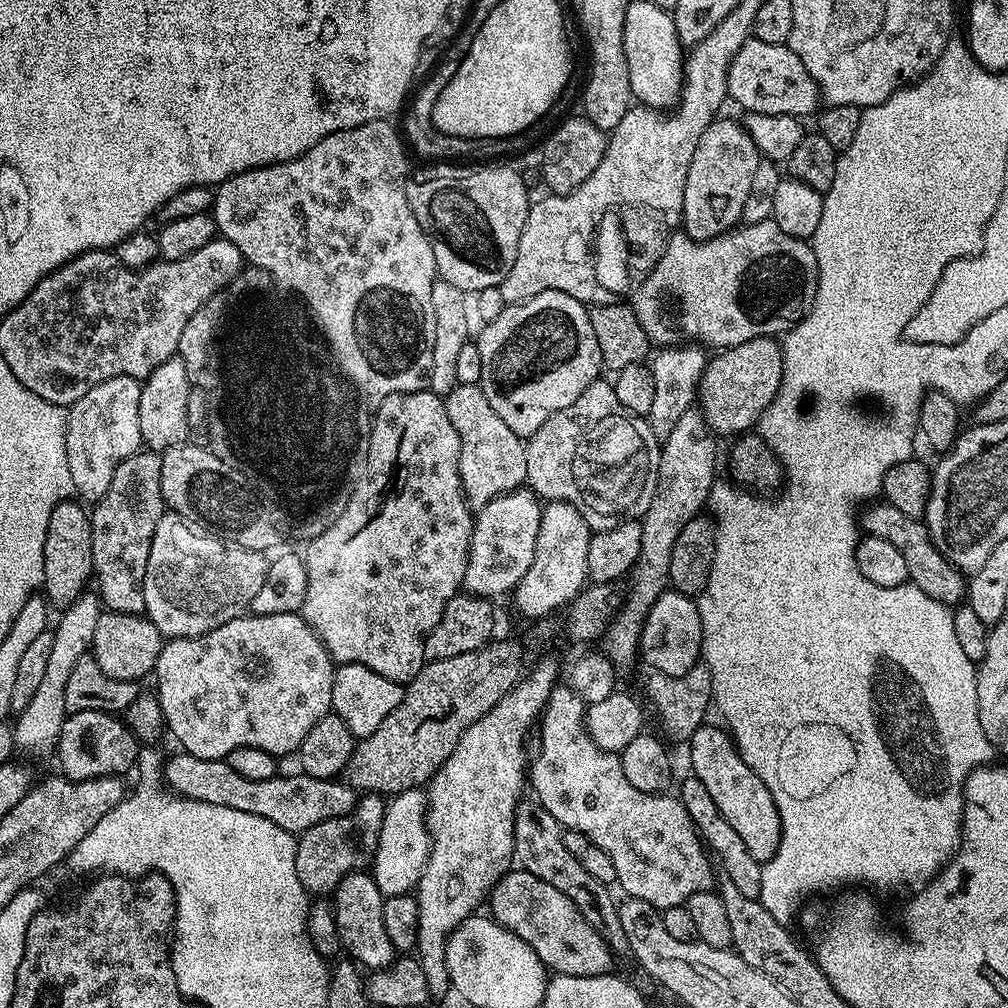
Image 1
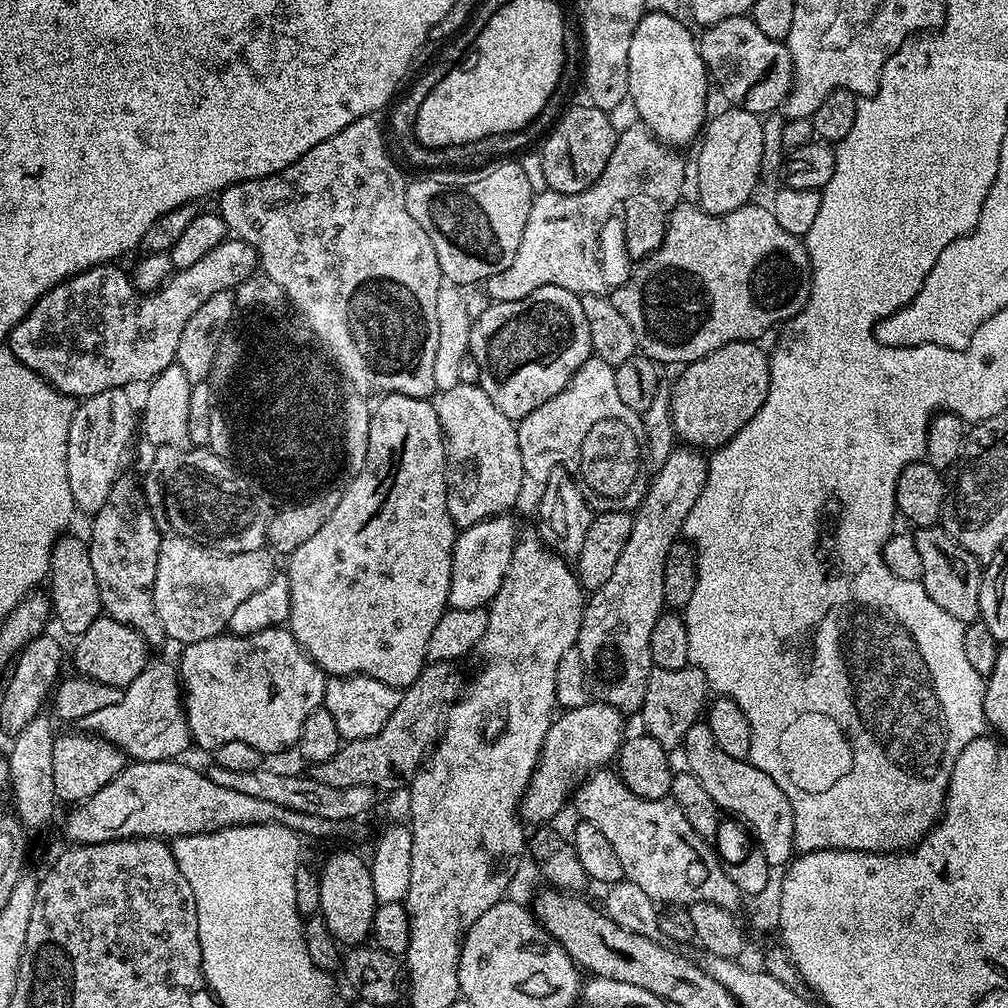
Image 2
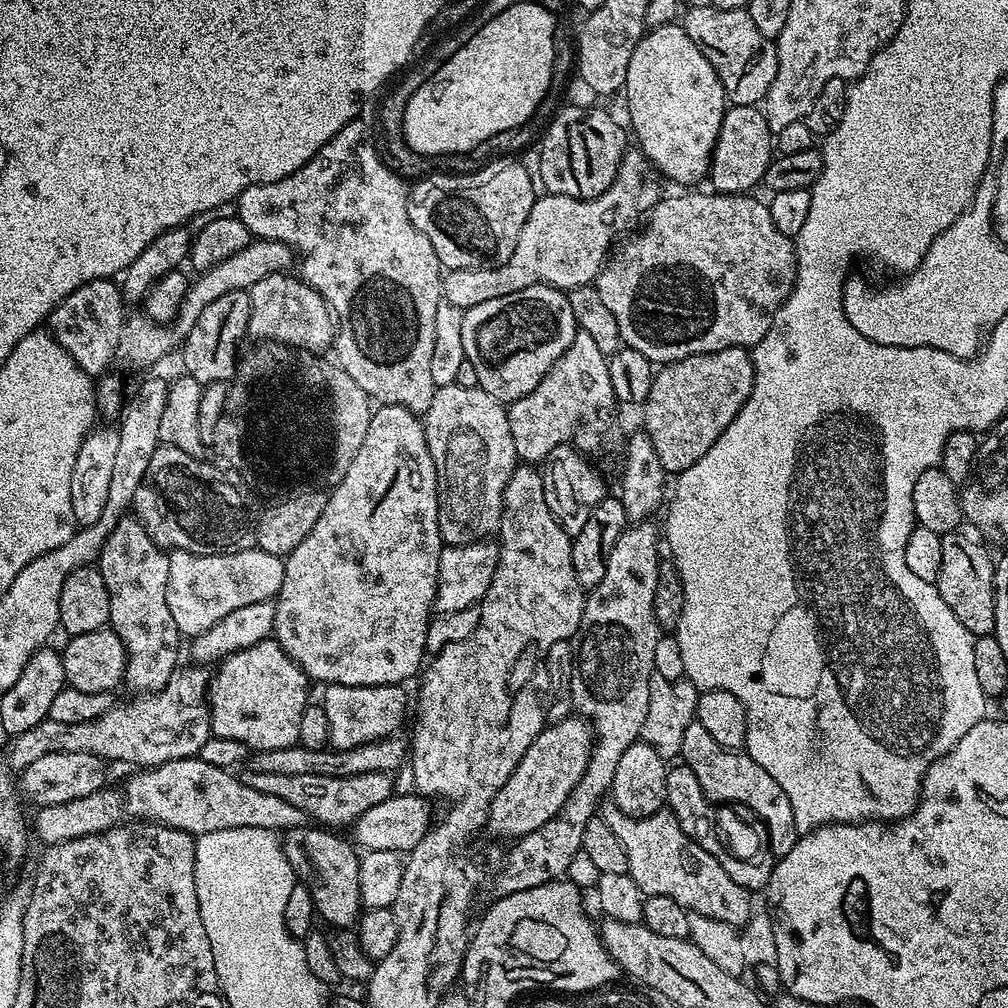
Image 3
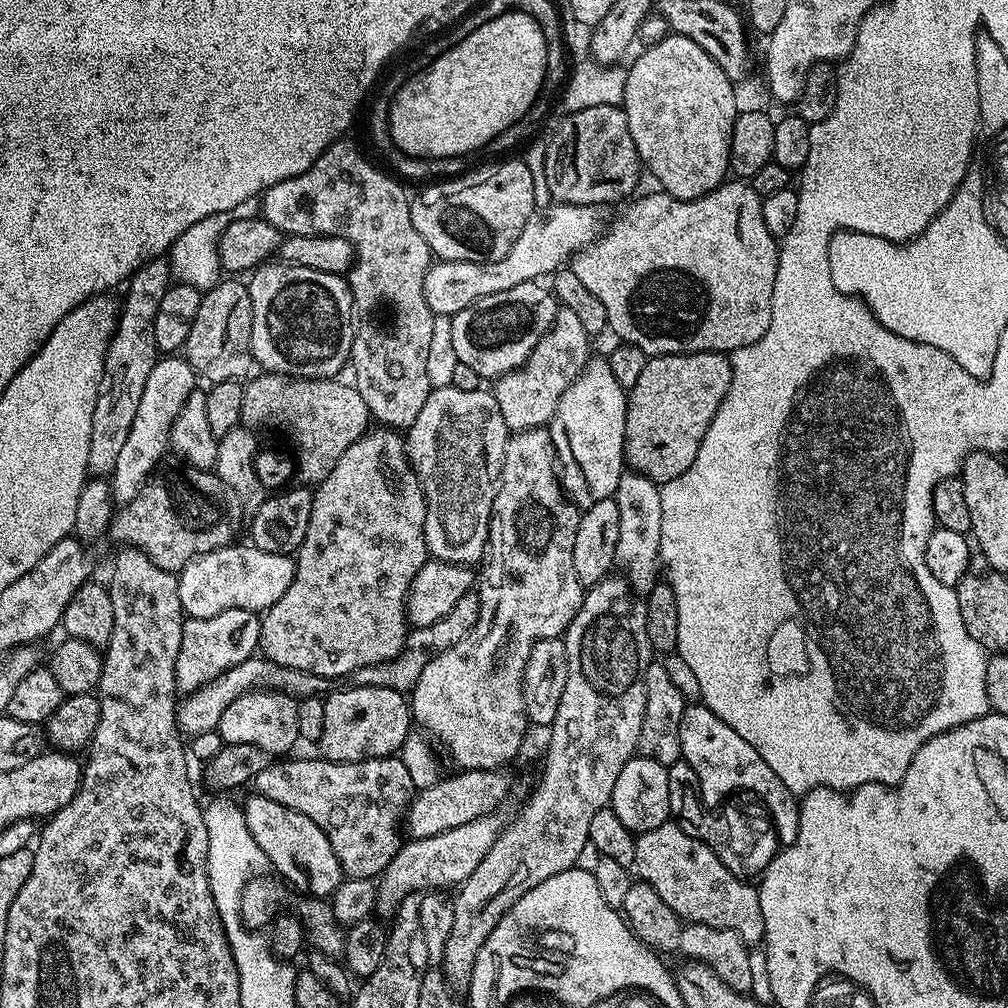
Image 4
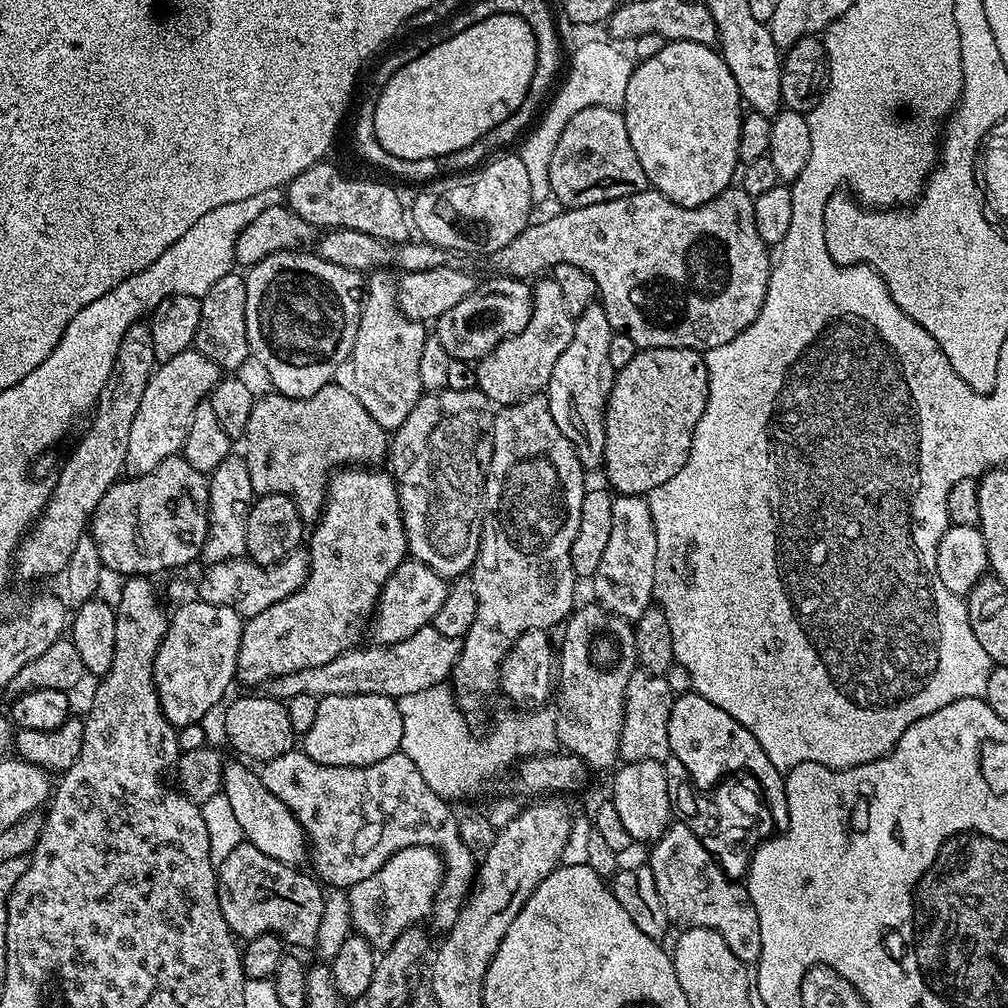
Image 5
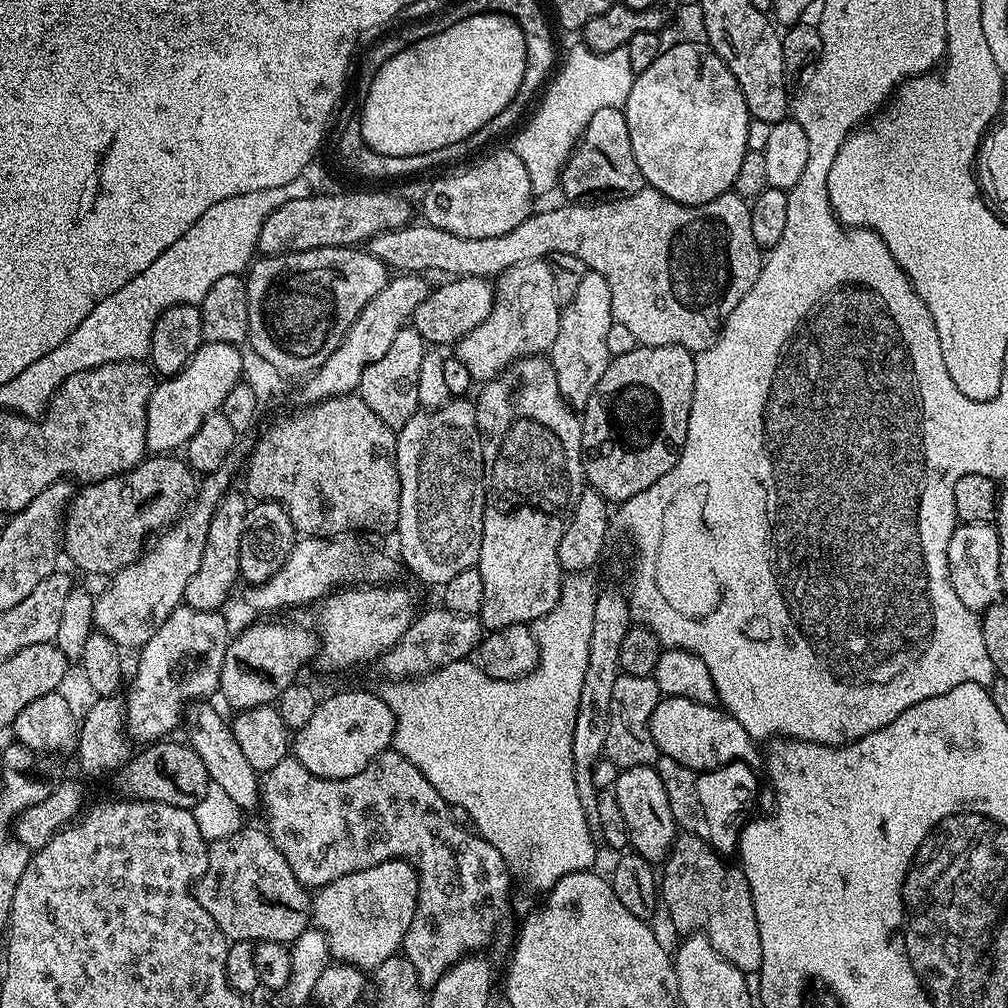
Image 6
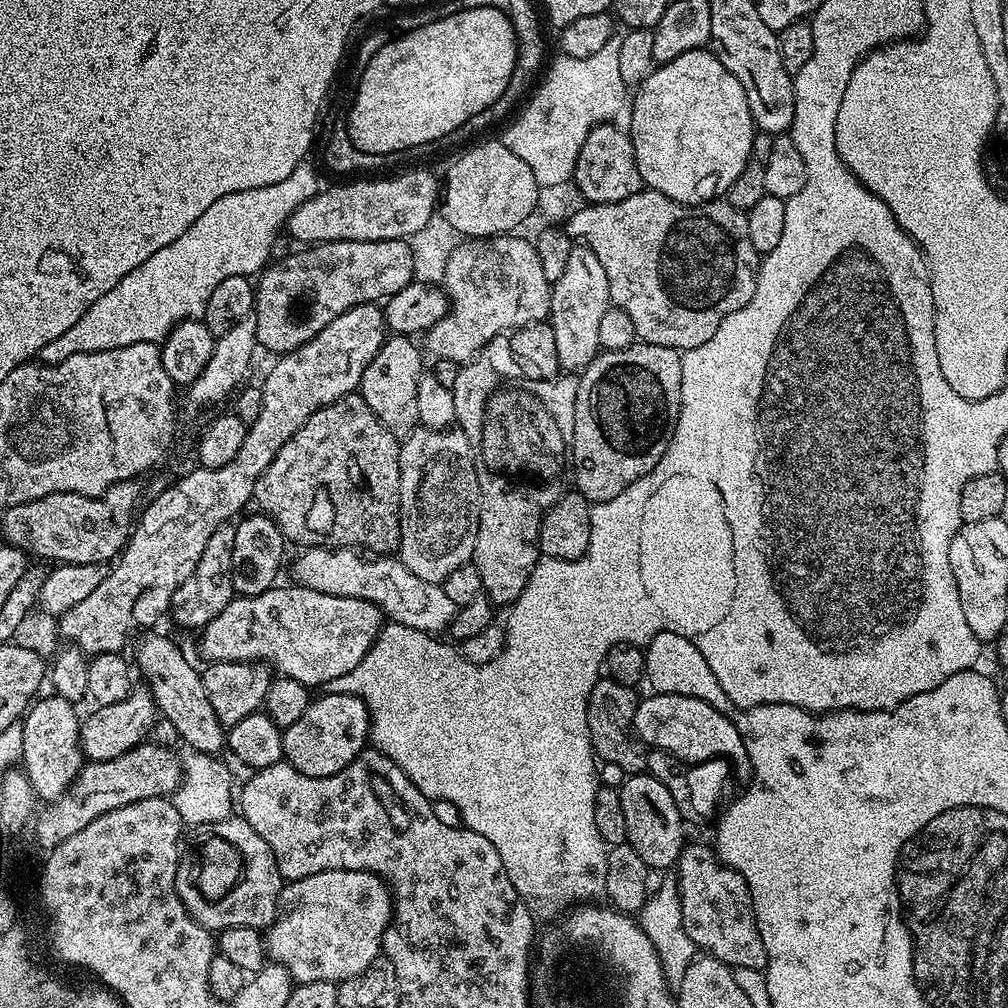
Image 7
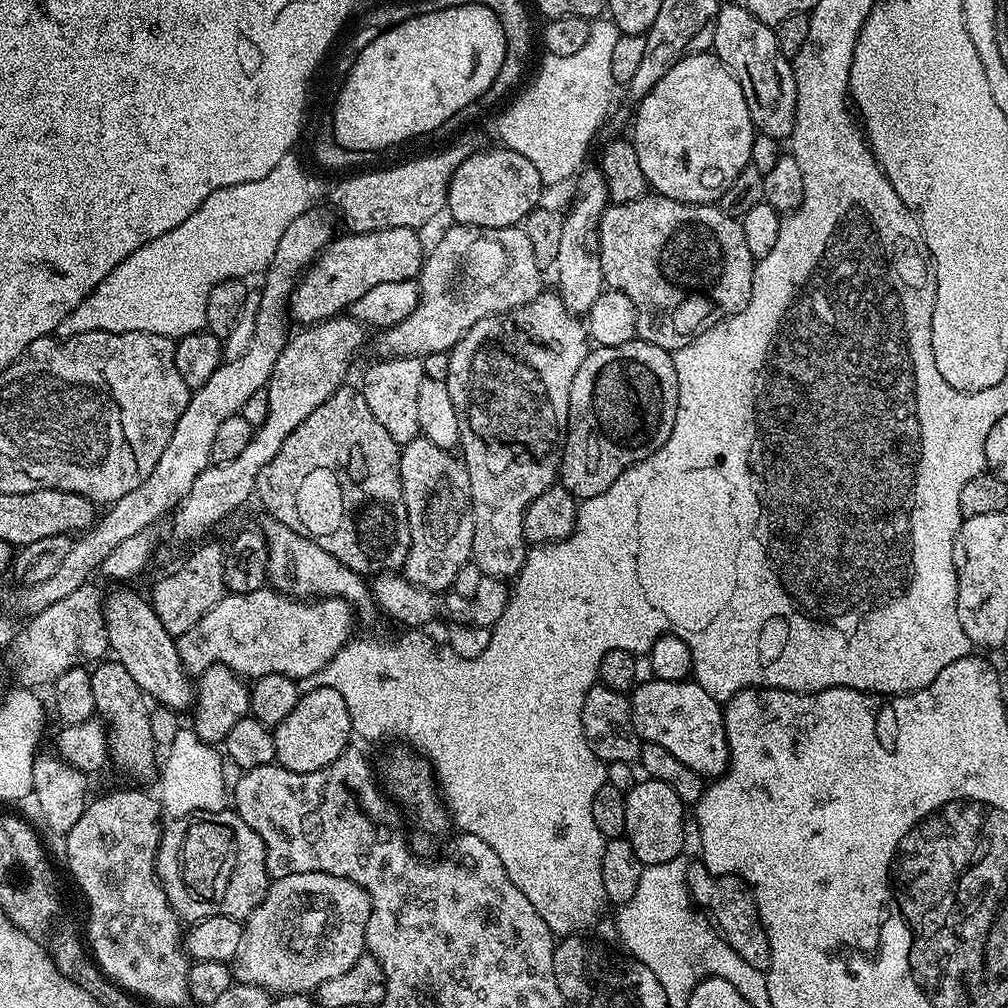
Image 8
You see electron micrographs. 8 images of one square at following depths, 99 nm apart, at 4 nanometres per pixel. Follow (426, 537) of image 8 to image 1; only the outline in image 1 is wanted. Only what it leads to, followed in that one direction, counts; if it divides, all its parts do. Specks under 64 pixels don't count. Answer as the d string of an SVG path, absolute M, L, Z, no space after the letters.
M457 384L456 389L444 400L446 414L454 422L460 439L460 477L468 507L473 510L485 508L491 500L504 492L515 492L527 481L525 441L494 414L486 394L479 384Z

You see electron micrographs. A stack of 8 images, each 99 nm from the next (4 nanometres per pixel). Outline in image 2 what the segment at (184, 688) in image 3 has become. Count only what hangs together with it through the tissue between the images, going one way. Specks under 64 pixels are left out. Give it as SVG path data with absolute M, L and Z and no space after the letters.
M160 660L149 663L147 668L130 682L127 688L123 689L114 702L114 706L106 706L103 710L97 710L95 714L86 714L78 722L78 728L81 732L89 733L93 736L101 736L106 742L121 748L125 757L133 761L138 760L174 760L183 757L183 752L190 748L192 744L192 735L188 729L188 716L184 713L184 701L182 699L182 677L175 663L167 664Z

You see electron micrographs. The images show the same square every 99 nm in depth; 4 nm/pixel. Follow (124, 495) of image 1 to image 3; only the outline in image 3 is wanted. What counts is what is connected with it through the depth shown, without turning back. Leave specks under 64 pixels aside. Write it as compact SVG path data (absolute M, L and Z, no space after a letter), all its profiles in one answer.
M125 514L110 530L110 538L100 551L98 567L110 594L108 624L122 638L128 655L123 683L133 688L133 693L157 692L175 674L178 667L182 637L166 602L170 578L169 553L159 548L146 534L142 522L135 515Z

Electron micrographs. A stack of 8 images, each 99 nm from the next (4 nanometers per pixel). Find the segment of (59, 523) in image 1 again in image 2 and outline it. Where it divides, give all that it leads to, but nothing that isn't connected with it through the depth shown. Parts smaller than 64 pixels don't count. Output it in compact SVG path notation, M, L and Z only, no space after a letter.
M65 534L57 540L52 548L52 566L50 569L50 582L52 580L52 592L50 591L50 603L52 605L52 616L60 623L64 632L69 632L72 638L80 636L102 615L100 606L100 595L98 594L98 578L94 578L94 566L90 562L90 550L87 539Z

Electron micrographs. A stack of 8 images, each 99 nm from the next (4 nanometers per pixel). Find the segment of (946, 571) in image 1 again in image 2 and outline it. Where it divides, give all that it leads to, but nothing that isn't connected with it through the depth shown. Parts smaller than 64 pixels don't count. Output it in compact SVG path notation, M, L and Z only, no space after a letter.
M940 526L916 528L914 539L918 546L918 558L922 558L922 583L926 594L934 598L934 602L938 602L946 614L954 614L961 624L967 626L979 621L978 590L982 590L984 573L981 561Z

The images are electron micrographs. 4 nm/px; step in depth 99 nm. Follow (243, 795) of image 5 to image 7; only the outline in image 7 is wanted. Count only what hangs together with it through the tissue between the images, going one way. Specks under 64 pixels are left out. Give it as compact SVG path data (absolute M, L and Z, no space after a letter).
M148 636L145 638L144 641L141 642L140 645L136 648L136 664L135 667L138 669L140 667L140 672L142 675L145 676L148 681L146 681L146 687L149 692L152 694L152 700L156 703L156 707L158 709L159 715L163 717L163 719L169 720L170 722L174 722L175 728L178 730L178 734L180 735L181 741L187 745L189 749L198 751L198 752L206 752L209 754L220 754L220 751L223 753L226 748L226 728L225 725L221 724L220 720L214 714L214 706L210 706L210 698L206 698L206 686L204 685L204 677L198 671L196 672L196 668L194 665L191 664L190 661L184 657L184 652L182 649L179 648L178 645L175 644L174 641L171 640L168 636Z

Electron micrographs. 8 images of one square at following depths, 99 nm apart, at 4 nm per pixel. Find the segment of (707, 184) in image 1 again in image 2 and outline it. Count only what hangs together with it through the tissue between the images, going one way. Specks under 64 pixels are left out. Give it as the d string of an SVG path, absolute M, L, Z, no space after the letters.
M735 106L725 107L725 112L720 112L716 117L709 119L707 123L705 123L702 129L702 135L699 137L698 145L700 144L700 149L696 152L696 196L695 199L698 201L699 208L702 209L703 212L709 212L712 216L725 216L726 214L730 214L734 210L738 210L746 203L749 203L753 199L752 191L756 188L756 183L759 180L762 180L762 173L760 167L762 166L762 152L763 152L763 124L764 120L761 119L757 113L751 112L750 110L742 110L741 108L737 108Z

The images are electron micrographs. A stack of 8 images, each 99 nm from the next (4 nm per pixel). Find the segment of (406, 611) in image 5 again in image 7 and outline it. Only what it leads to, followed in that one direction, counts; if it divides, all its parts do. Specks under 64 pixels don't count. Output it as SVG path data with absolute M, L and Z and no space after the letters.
M273 586L257 596L236 596L199 633L200 652L205 661L246 660L274 666L282 676L289 676L298 682L315 686L315 684L331 685L339 678L358 666L362 658L370 650L382 627L382 613L378 606L365 600L349 596L322 594L318 590L310 590L299 586L280 588Z

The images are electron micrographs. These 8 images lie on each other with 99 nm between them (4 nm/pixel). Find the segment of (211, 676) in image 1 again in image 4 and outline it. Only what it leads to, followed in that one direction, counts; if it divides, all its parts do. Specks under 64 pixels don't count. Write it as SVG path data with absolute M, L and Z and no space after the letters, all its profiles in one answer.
M279 690L244 692L240 698L234 698L230 706L226 706L218 731L225 744L246 742L246 746L258 746L273 757L283 757L291 753L288 751L300 740L298 703L288 693Z

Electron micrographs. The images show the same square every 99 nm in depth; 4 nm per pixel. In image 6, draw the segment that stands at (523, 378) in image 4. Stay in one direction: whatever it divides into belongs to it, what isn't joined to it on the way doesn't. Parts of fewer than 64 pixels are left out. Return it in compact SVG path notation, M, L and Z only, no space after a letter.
M531 260L510 266L495 277L492 313L470 334L456 341L454 355L470 370L473 381L495 380L509 371L519 356L551 353L554 338L558 338L561 311L554 290L554 274L547 262Z

